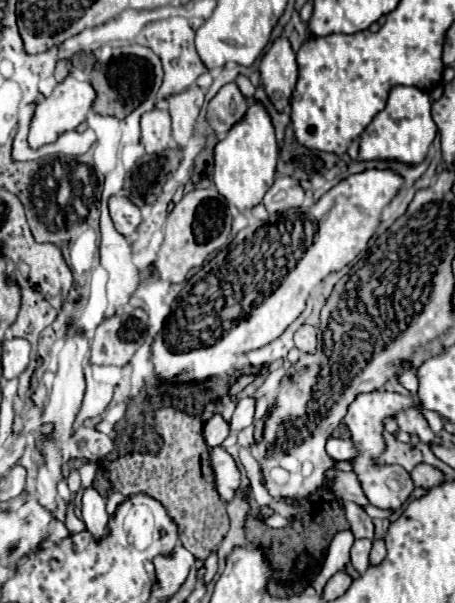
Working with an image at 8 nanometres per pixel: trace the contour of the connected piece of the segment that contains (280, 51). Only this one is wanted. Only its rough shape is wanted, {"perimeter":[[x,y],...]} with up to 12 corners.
{"perimeter":[[287,37],[261,59],[261,83],[277,109],[289,105],[297,61]]}

